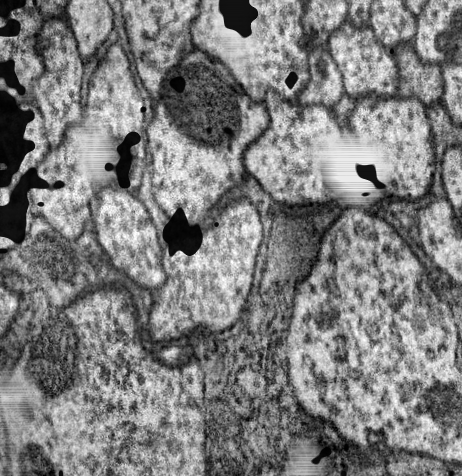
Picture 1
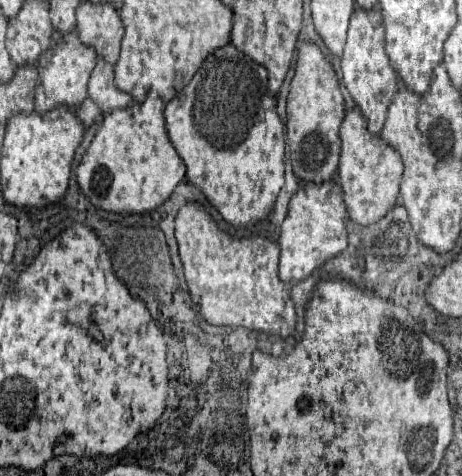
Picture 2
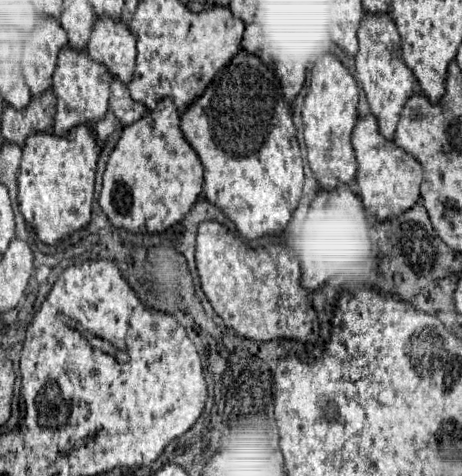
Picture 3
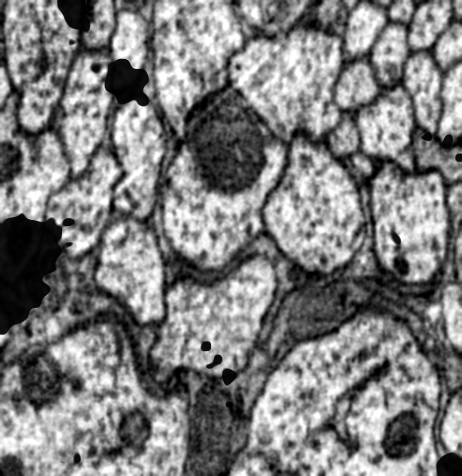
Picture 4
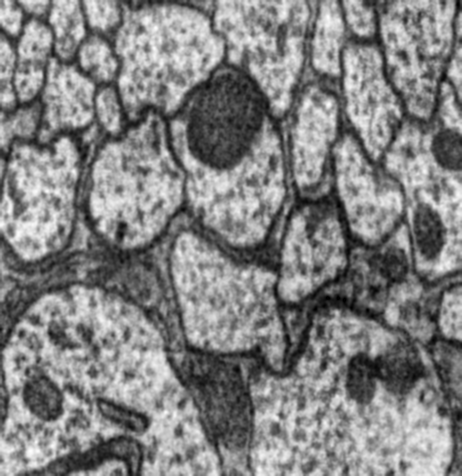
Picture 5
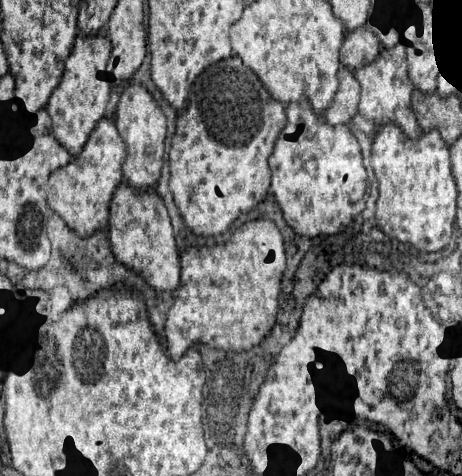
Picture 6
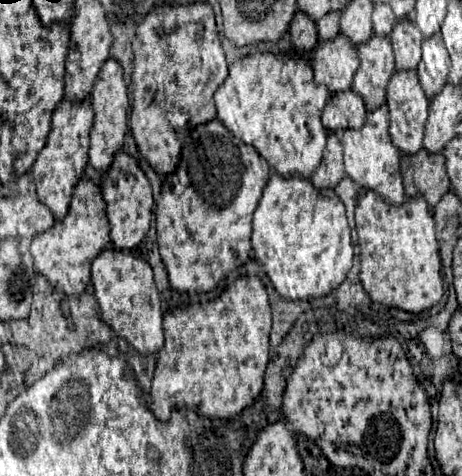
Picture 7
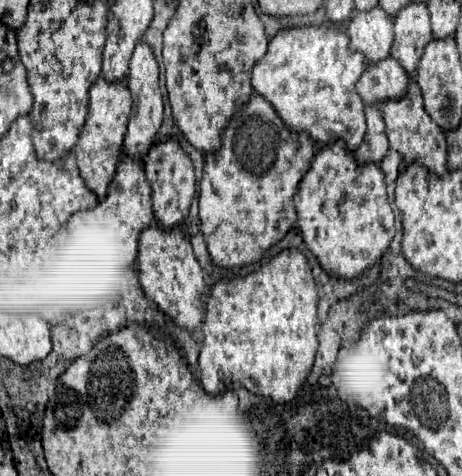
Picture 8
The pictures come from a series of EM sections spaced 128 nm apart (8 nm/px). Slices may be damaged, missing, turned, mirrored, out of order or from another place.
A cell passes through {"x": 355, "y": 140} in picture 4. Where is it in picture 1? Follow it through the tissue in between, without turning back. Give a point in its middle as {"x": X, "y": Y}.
{"x": 325, "y": 86}

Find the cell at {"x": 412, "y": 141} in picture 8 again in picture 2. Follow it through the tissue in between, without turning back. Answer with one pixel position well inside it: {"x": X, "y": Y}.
{"x": 63, "y": 71}

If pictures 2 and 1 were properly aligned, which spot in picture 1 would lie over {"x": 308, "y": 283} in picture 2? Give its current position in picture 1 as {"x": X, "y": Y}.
{"x": 136, "y": 300}

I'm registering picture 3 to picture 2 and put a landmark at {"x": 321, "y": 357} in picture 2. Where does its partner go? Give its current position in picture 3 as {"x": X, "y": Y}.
{"x": 349, "y": 354}

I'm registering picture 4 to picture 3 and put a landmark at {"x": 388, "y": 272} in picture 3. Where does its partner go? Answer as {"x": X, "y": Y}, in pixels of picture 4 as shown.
{"x": 77, "y": 296}

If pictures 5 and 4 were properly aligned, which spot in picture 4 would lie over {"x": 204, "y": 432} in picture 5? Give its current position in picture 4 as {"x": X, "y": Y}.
{"x": 232, "y": 463}

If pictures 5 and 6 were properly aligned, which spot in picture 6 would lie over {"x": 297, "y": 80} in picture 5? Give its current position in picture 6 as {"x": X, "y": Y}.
{"x": 157, "y": 58}

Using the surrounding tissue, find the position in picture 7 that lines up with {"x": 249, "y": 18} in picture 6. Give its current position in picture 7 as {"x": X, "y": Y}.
{"x": 234, "y": 71}

